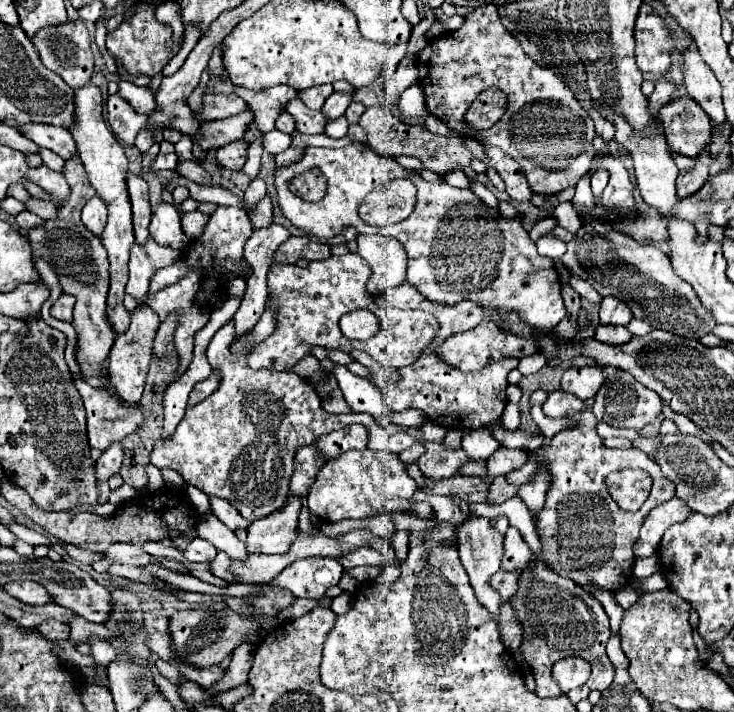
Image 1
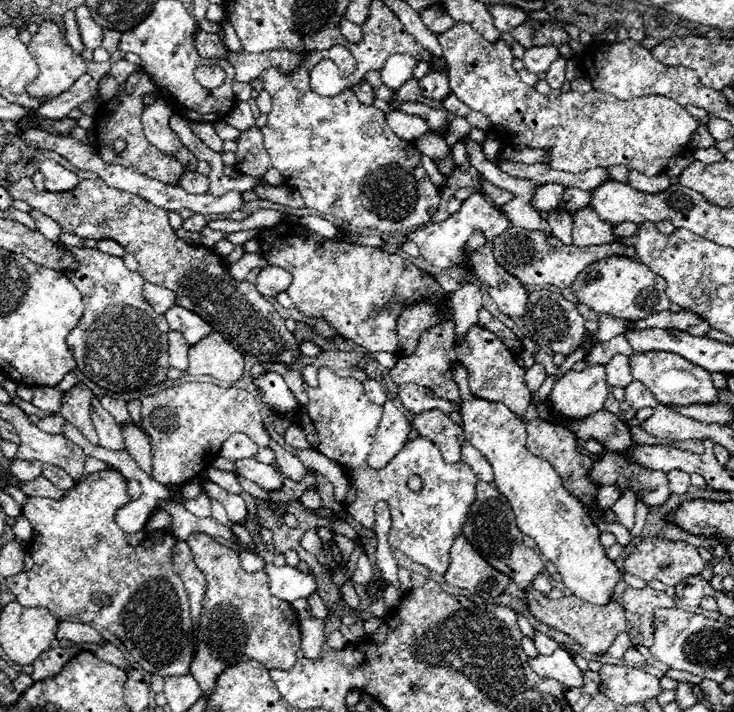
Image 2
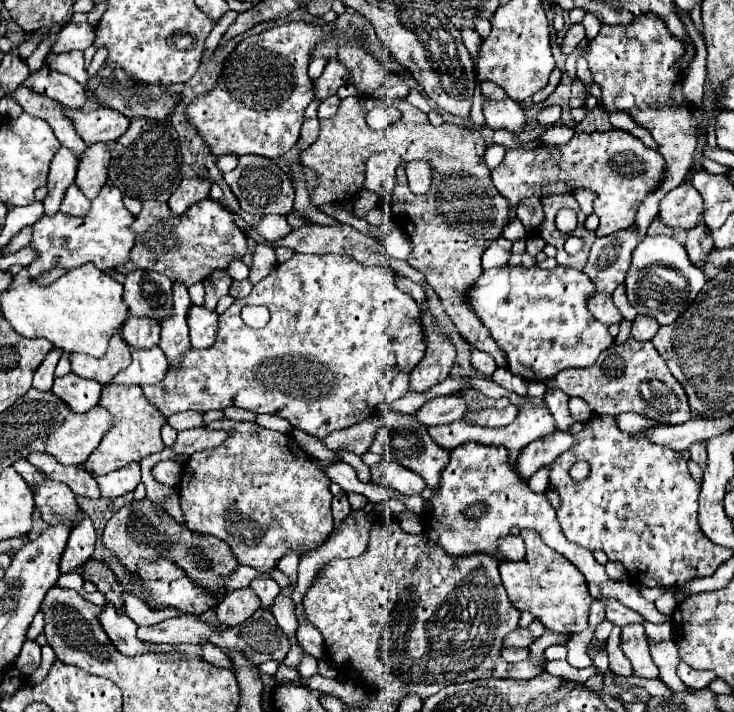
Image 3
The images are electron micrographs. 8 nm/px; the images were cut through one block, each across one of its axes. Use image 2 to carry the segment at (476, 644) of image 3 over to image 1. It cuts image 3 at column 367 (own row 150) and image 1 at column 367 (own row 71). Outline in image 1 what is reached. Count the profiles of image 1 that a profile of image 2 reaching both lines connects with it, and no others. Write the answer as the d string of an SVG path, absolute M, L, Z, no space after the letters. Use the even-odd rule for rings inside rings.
M352 450L340 456L340 460L332 460L332 464L324 464L308 490L308 510L328 522L338 522L344 518L364 518L376 514L384 508L384 504L392 498L410 498L418 490L418 484L406 474L404 464L398 454L390 450Z

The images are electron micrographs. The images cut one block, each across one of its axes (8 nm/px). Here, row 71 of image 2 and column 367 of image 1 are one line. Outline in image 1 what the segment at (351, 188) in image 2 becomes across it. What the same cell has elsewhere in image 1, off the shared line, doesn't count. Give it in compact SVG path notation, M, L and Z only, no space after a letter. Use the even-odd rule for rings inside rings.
M356 254L330 256L328 260L310 262L308 268L300 266L280 266L268 270L268 290L274 294L274 300L268 304L276 304L278 308L278 324L276 332L260 342L250 360L252 368L276 368L290 370L302 356L310 354L310 346L318 344L324 348L338 348L350 352L356 348L356 342L342 334L339 321L342 315L352 310L370 310L378 318L384 318L384 310L368 296L364 284L368 282L368 264L360 260Z

